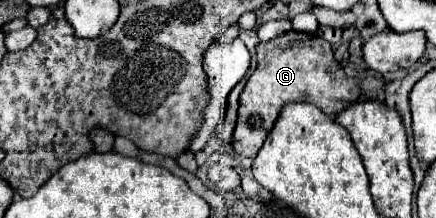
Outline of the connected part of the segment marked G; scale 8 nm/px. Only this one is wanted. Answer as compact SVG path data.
M288 31L272 41L258 43L256 57L258 67L240 93L238 121L232 135L232 147L238 155L256 157L266 135L276 123L282 105L288 101L314 103L326 115L338 115L350 103L360 99L360 87L356 79L344 75L342 67L334 59L330 43L314 33Z

